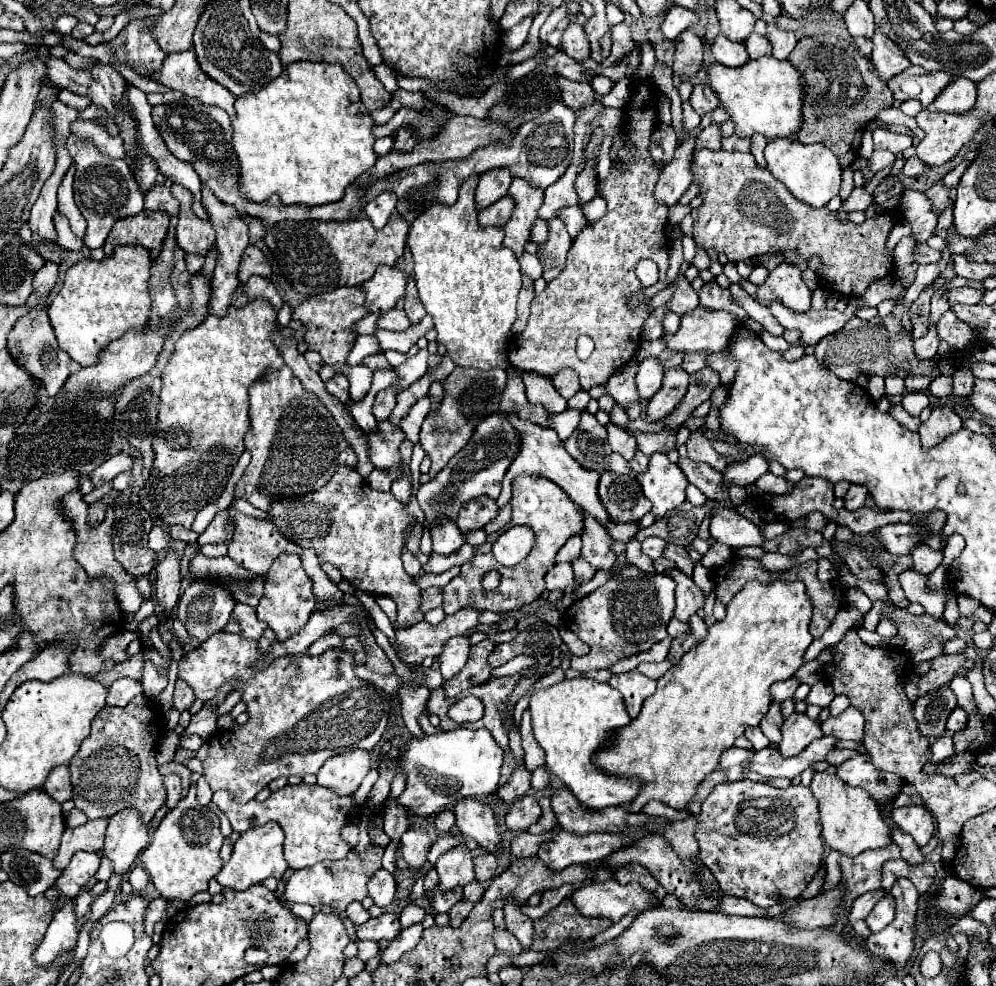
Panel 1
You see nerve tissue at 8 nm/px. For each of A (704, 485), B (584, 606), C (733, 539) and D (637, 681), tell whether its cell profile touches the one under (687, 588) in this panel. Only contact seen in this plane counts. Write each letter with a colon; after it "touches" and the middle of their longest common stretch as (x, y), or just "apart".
A: apart
B: touches (674, 592)
C: apart
D: apart

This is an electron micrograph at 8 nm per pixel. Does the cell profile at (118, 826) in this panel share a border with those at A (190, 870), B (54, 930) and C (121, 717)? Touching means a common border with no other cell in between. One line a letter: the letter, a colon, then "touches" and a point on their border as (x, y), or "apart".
A: touches (148, 843)
B: apart
C: touches (133, 807)

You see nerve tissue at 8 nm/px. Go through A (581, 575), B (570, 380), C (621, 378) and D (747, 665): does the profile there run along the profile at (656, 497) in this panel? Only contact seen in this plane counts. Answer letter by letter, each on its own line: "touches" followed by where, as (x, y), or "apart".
A: apart
B: apart
C: apart
D: apart

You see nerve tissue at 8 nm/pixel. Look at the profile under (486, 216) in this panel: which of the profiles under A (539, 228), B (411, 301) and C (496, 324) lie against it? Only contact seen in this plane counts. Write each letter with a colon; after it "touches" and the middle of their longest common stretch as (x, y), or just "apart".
A: apart
B: apart
C: touches (486, 225)

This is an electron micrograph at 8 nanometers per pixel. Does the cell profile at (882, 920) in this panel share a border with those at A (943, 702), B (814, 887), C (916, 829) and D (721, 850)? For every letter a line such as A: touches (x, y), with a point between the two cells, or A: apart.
A: apart
B: apart
C: apart
D: apart

